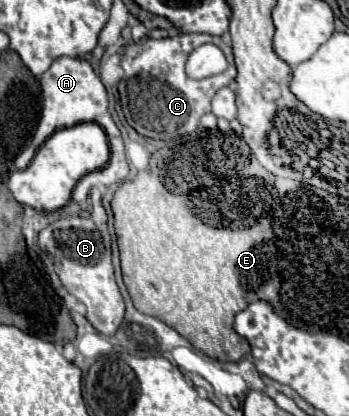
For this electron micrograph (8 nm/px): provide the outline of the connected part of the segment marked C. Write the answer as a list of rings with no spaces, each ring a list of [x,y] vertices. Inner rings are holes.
[[[177,34],[175,38],[145,38],[143,42],[131,42],[125,48],[125,56],[121,58],[121,68],[125,70],[121,82],[119,82],[119,96],[121,96],[121,110],[125,114],[125,120],[141,134],[151,140],[167,140],[179,138],[185,134],[195,132],[199,126],[199,118],[207,112],[211,112],[211,100],[215,92],[223,86],[229,86],[235,76],[235,62],[231,46],[223,42],[219,36],[209,34]],[[211,42],[217,44],[229,62],[229,68],[223,74],[215,74],[203,80],[193,80],[185,72],[187,56],[193,52],[193,48]]]

